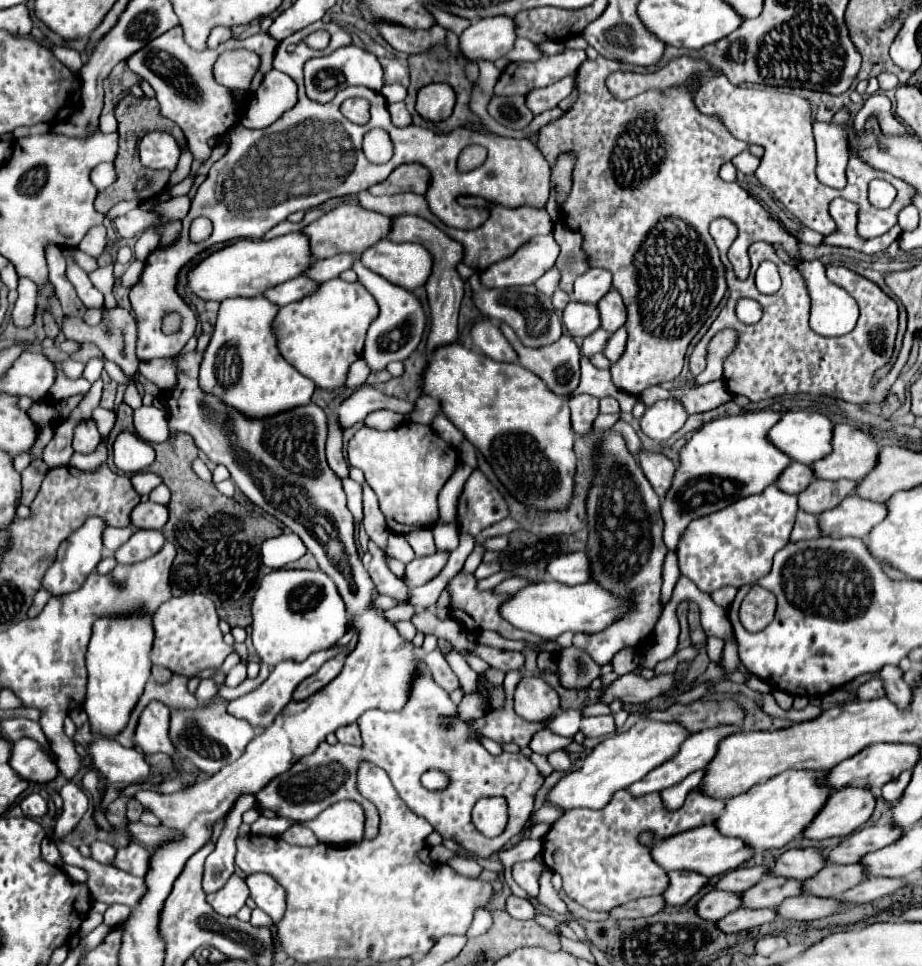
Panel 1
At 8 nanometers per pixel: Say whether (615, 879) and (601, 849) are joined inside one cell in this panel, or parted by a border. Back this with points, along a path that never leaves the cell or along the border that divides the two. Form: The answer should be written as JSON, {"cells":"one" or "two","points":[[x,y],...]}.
{"cells":"one","points":[[606,864]]}

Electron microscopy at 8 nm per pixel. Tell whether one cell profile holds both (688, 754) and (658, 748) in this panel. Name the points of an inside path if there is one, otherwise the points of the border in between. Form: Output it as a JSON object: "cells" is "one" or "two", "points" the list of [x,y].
{"cells":"two","points":[[637,782],[645,778],[646,774],[649,774],[656,766],[665,764],[667,761],[670,761],[670,758],[677,755],[682,742],[691,733]]}

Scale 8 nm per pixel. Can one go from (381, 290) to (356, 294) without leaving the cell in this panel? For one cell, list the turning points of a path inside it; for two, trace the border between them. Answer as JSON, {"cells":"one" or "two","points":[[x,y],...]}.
{"cells":"two","points":[[358,281],[374,296],[374,300],[378,303],[379,308],[378,317],[372,322],[370,329],[367,331],[361,357]]}

